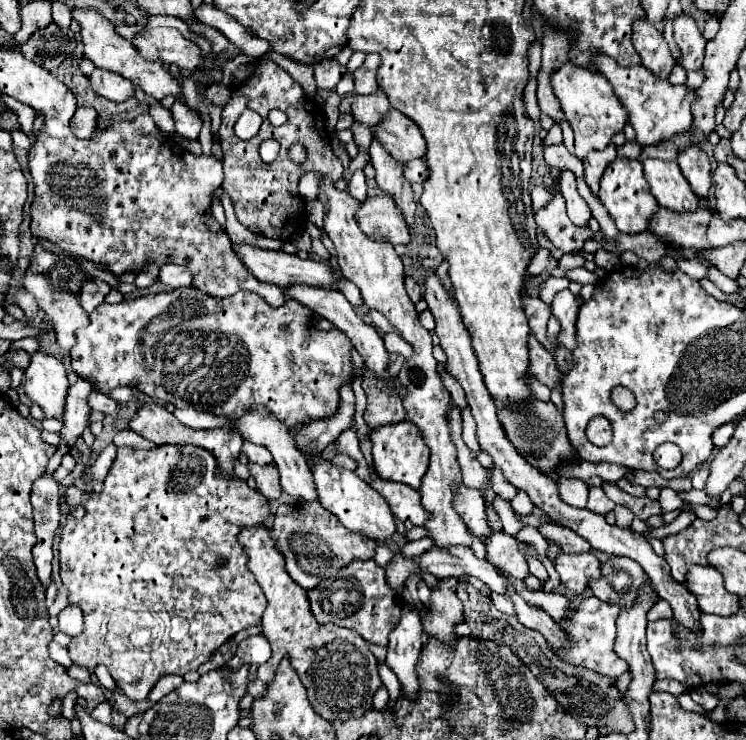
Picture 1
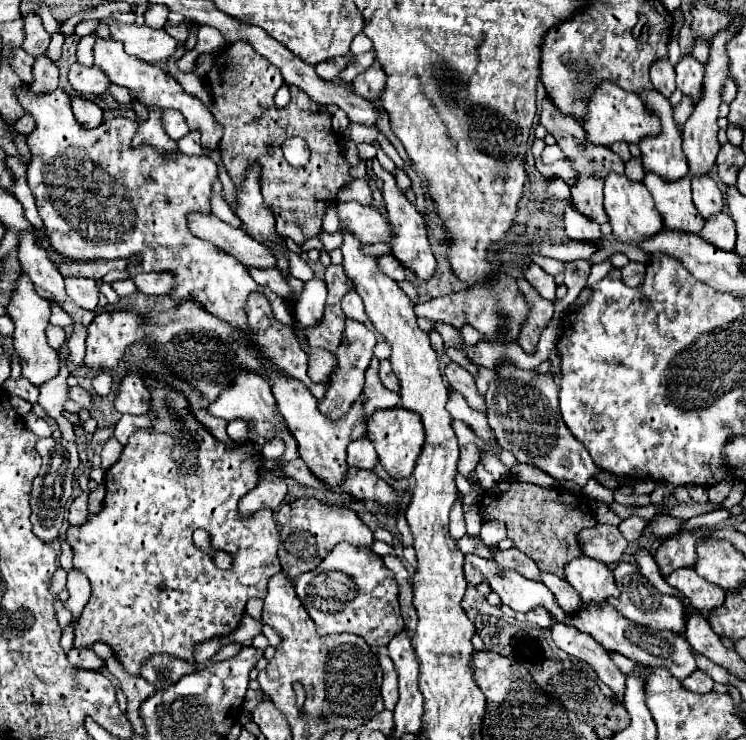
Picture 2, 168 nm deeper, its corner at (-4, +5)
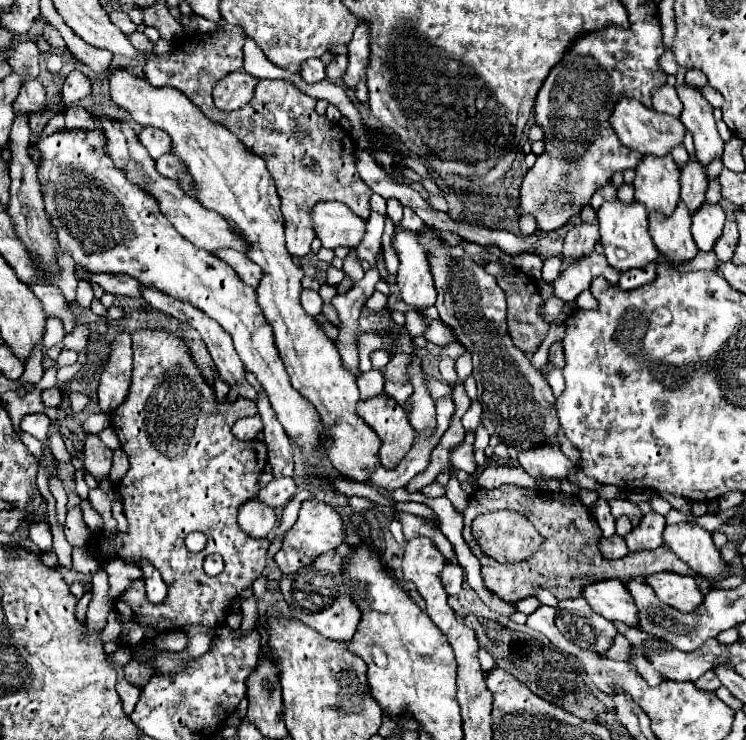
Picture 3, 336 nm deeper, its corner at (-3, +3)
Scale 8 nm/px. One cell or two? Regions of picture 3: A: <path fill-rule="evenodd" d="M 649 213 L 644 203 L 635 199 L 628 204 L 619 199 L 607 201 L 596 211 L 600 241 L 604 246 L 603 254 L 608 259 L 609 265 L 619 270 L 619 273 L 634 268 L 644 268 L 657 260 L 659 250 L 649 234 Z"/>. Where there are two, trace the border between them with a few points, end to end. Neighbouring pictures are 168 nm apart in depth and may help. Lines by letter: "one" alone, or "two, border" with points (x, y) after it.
A: one

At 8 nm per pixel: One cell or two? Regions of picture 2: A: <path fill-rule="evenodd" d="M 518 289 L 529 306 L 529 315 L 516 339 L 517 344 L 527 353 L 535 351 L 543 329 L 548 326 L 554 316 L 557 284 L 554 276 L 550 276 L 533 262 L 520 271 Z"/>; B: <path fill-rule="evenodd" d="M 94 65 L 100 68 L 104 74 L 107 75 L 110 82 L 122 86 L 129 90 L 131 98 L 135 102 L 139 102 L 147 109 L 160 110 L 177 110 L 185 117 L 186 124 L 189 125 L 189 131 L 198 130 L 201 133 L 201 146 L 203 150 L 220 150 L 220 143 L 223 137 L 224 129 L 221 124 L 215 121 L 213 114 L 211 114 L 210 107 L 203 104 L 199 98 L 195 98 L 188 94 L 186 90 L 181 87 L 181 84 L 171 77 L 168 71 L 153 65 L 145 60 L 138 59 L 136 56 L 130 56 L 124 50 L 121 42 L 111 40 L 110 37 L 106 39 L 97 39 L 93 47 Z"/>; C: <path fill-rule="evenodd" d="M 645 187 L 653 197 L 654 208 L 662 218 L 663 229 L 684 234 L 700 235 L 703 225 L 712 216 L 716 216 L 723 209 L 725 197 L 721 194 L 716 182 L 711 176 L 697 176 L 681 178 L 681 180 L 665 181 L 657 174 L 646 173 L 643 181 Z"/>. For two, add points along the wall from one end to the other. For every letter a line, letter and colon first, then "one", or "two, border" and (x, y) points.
A: two, border (521, 278), (525, 279), (543, 297), (554, 302)
B: one
C: two, border (691, 179), (691, 198), (694, 207), (706, 220)

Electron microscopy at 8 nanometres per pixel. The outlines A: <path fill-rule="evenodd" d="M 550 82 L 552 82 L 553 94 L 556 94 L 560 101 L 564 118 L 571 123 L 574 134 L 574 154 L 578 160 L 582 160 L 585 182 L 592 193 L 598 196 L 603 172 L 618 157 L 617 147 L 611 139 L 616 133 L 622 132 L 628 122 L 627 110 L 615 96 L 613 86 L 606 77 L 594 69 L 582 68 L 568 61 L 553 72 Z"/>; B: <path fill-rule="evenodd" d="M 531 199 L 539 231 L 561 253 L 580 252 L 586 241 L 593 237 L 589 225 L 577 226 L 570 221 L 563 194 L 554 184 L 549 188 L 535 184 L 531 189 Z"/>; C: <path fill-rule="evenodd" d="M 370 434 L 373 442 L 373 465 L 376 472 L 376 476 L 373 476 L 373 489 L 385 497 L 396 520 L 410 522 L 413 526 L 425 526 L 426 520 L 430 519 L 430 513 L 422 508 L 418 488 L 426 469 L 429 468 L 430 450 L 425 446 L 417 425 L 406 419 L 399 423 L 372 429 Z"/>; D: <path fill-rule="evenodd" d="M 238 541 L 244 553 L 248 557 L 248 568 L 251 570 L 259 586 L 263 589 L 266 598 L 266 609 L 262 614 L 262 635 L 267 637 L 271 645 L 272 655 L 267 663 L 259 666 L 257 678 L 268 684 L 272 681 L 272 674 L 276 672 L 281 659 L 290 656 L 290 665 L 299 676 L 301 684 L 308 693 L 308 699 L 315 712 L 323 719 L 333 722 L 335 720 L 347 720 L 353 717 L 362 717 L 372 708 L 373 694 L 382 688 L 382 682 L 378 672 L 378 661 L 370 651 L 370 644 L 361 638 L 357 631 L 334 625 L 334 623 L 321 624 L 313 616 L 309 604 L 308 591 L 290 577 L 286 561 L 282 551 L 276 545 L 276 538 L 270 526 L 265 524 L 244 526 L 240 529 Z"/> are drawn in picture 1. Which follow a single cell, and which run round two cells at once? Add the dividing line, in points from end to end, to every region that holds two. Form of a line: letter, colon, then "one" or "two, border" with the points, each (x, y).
A: two, border (611, 143), (601, 149), (592, 149), (584, 157), (584, 160)
B: two, border (548, 188), (550, 199), (534, 215)
C: two, border (376, 476), (391, 481), (398, 481), (417, 490)
D: one

